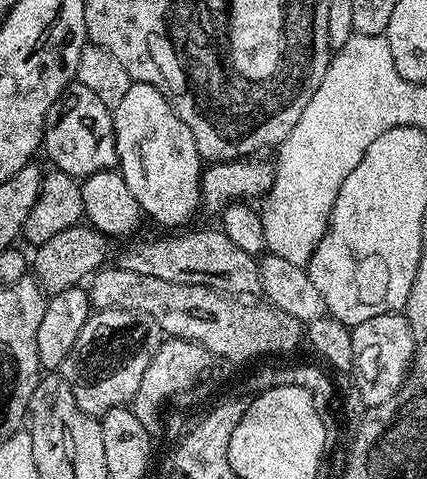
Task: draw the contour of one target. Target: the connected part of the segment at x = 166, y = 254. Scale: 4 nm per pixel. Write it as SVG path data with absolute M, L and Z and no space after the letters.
M202 228L198 232L184 232L188 230L180 230L175 234L160 234L157 240L144 240L141 244L136 244L133 248L124 248L120 252L120 260L118 260L119 267L126 270L134 270L134 274L147 274L150 278L162 278L162 282L170 282L171 284L200 284L204 288L213 289L221 294L227 294L233 298L248 298L251 297L251 292L259 293L261 291L260 286L260 265L257 257L246 254L246 250L240 249L239 246L234 246L234 242L230 242L230 238L223 230L217 230L216 232L212 228Z

